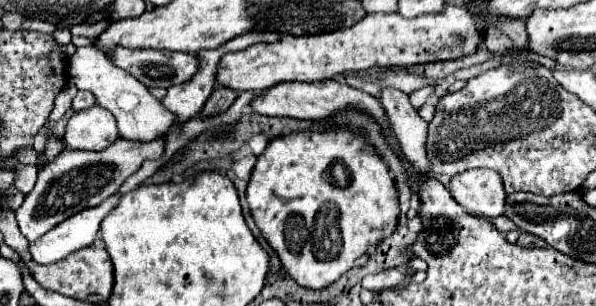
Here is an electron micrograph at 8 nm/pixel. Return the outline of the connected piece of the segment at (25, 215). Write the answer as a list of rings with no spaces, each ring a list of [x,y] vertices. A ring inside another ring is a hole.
[[[166,135],[148,143],[118,139],[114,145],[110,145],[100,153],[62,151],[52,163],[48,163],[38,173],[36,187],[26,195],[24,203],[16,209],[16,219],[22,235],[28,241],[36,241],[36,237],[48,233],[50,229],[54,229],[54,225],[72,217],[74,213],[100,205],[106,197],[114,195],[118,187],[124,183],[124,179],[136,173],[146,159],[154,161],[162,159],[164,147],[166,147]]]

